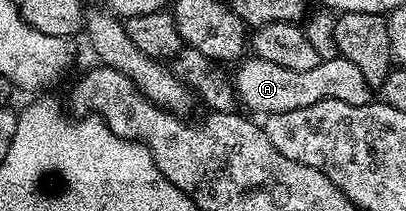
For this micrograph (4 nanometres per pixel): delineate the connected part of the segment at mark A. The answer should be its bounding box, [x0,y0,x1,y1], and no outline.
[232,56,372,116]

